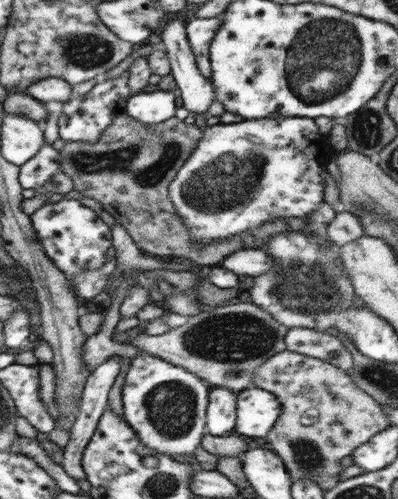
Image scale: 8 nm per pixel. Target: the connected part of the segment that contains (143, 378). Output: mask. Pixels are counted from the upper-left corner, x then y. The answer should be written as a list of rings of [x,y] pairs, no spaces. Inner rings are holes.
[[[145,350],[139,351],[139,354],[131,359],[121,396],[123,416],[147,448],[170,457],[175,453],[194,456],[195,450],[201,448],[201,438],[207,433],[206,408],[209,390],[196,374],[181,366],[175,366],[163,358],[151,356]]]

